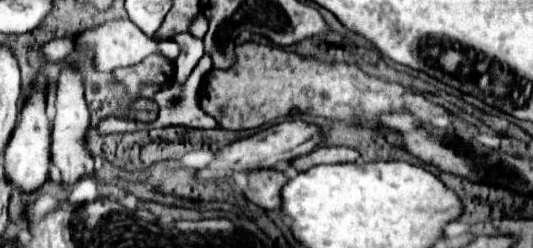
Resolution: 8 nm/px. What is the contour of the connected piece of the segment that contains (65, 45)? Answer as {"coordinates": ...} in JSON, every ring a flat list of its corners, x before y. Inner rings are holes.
{"coordinates":[[55,39,43,47,43,55,49,61,63,61,71,53,71,49,73,49,71,39]]}

